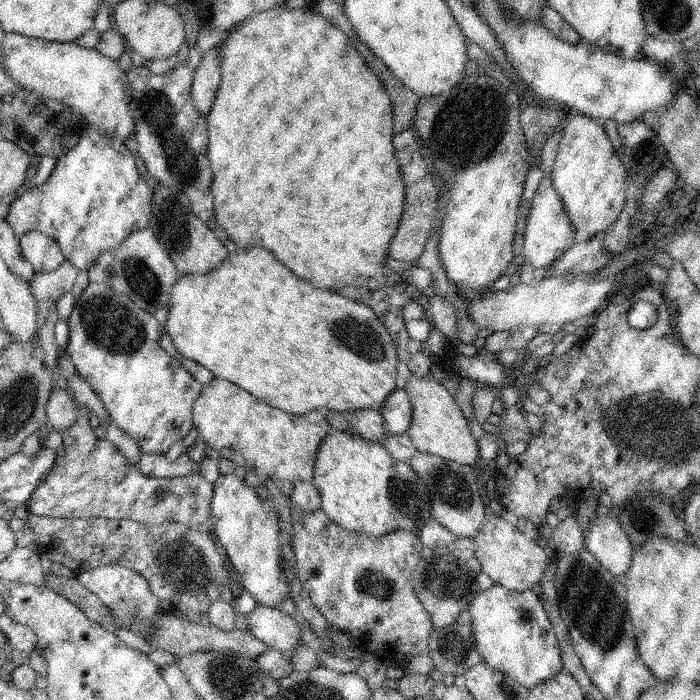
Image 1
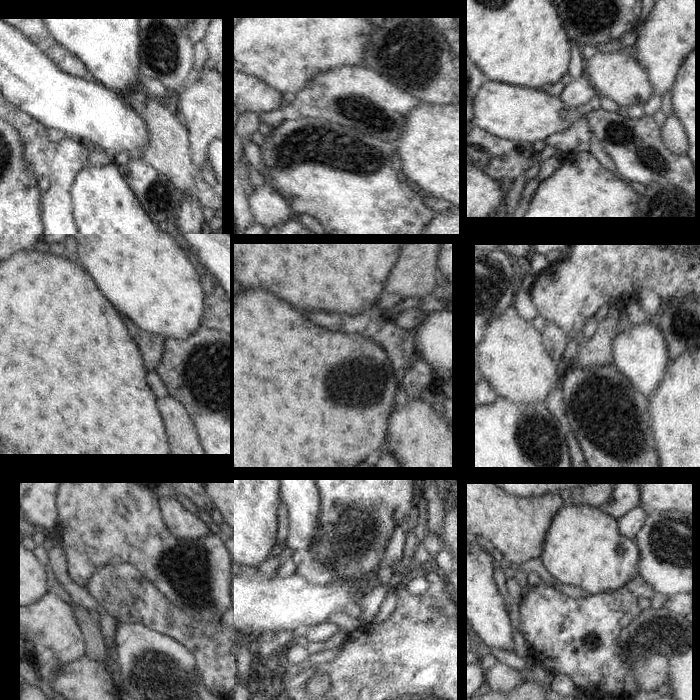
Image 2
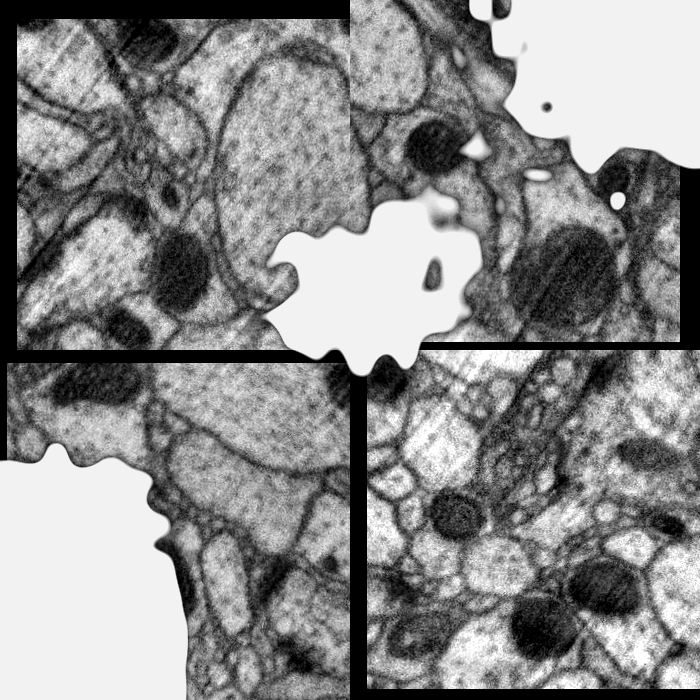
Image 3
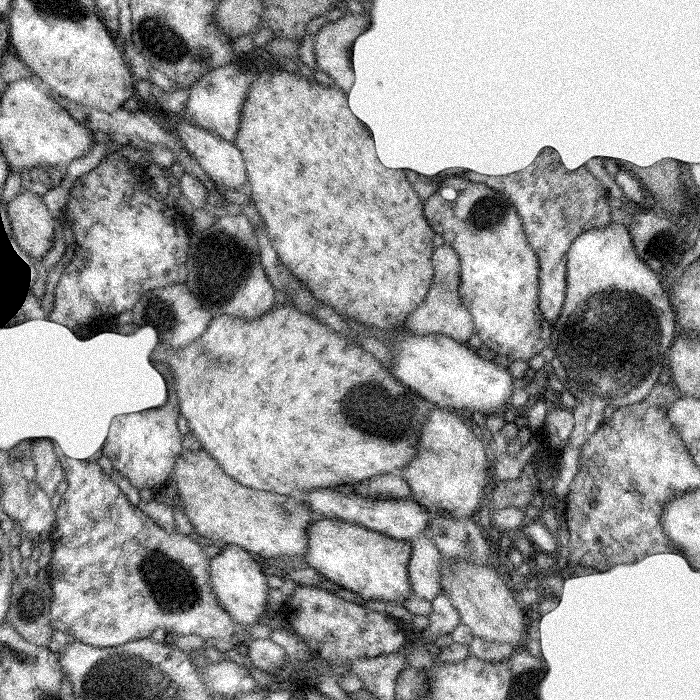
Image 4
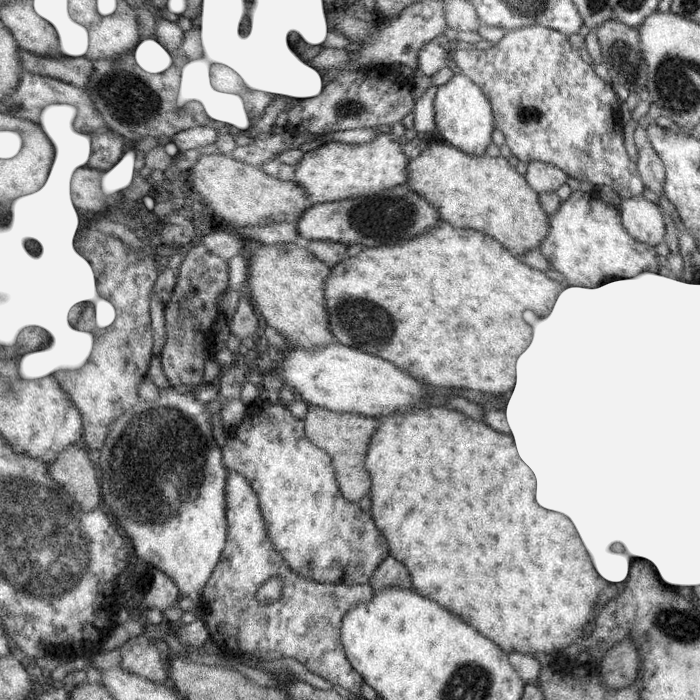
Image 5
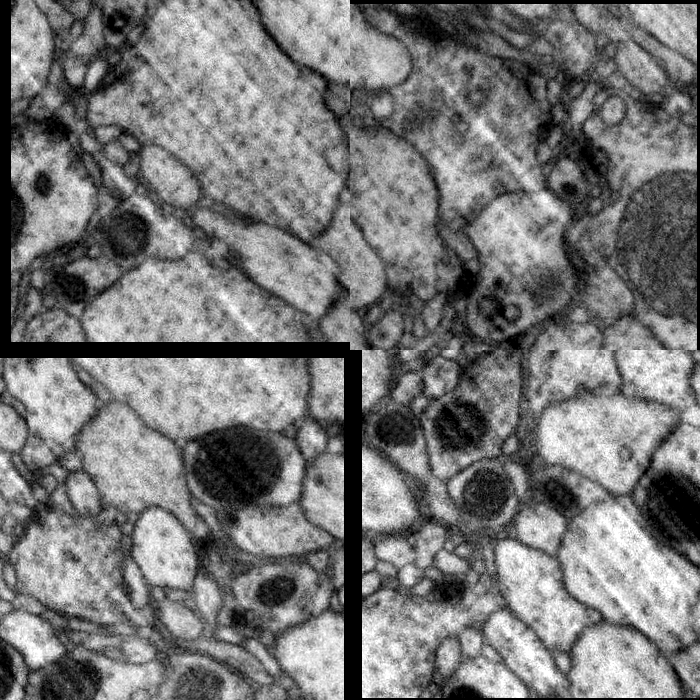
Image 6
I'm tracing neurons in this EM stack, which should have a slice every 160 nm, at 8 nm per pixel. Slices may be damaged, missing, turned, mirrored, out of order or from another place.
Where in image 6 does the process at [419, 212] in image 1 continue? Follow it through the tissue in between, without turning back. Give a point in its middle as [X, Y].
[353, 276]

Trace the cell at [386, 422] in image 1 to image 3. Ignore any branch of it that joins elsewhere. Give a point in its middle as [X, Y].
[391, 485]

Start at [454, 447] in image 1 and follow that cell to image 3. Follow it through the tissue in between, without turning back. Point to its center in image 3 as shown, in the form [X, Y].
[440, 449]

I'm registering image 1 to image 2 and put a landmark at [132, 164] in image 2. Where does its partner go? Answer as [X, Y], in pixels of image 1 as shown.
[608, 118]

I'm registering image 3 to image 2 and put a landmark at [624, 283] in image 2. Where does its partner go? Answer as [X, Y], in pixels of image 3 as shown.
[620, 508]

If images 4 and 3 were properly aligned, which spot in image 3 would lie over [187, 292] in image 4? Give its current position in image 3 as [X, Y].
[143, 292]

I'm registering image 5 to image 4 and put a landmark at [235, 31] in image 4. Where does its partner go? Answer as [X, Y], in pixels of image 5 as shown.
[602, 657]

